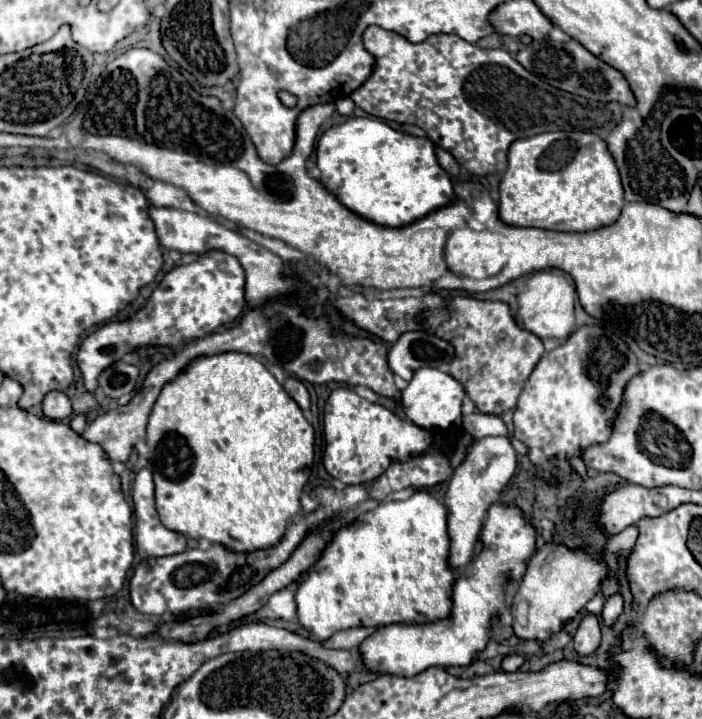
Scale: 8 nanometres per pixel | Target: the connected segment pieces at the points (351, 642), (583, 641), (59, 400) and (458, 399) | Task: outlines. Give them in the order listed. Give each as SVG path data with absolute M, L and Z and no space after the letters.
M356 627L356 629L338 631L328 641L324 641L322 645L328 645L328 649L356 649L374 631L376 629L370 629L370 627Z
M588 613L582 617L578 631L574 635L574 649L580 655L590 655L600 645L600 621L596 615Z
M50 391L44 395L42 411L52 421L62 421L72 415L72 403L62 391Z
M420 367L414 371L408 385L402 389L402 409L410 421L424 429L450 429L462 423L464 387L448 373L434 367Z

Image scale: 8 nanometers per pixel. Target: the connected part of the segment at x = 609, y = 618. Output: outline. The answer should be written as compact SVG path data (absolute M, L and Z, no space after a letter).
M614 593L614 595L608 599L608 603L606 603L604 611L602 611L602 621L604 621L606 625L612 625L612 623L616 621L616 617L622 613L622 607L624 607L624 597L622 597L622 593Z

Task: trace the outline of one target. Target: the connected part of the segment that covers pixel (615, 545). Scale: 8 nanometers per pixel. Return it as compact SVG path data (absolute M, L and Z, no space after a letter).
M630 525L622 533L610 537L610 541L606 545L606 551L610 551L610 553L614 553L614 551L628 551L628 549L634 547L636 537L638 537L638 527Z

